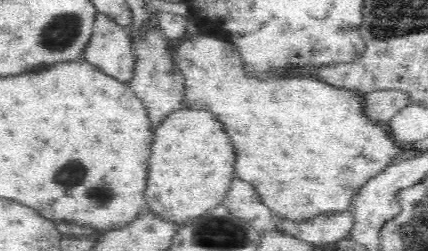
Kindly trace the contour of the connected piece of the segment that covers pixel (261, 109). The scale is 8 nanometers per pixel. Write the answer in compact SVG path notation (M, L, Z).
M203 32L174 47L173 55L185 77L184 102L198 106L206 103L210 111L214 111L218 119L226 123L226 131L230 131L236 147L238 177L258 189L262 203L272 210L273 215L304 222L320 215L344 213L353 206L354 196L360 187L384 171L394 159L404 155L404 149L390 137L387 125L366 114L365 98L360 92L336 87L301 72L286 74L285 77L290 79L267 78L274 83L246 79L245 71L240 71L239 57L228 55L226 43L218 43L216 36Z

